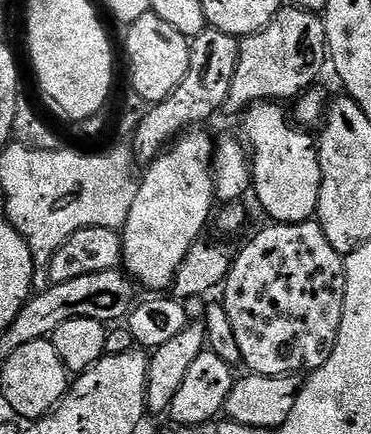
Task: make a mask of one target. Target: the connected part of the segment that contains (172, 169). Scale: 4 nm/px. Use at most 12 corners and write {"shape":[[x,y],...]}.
{"shape":[[189,131],[147,166],[123,268],[164,291],[210,225],[214,147]]}

